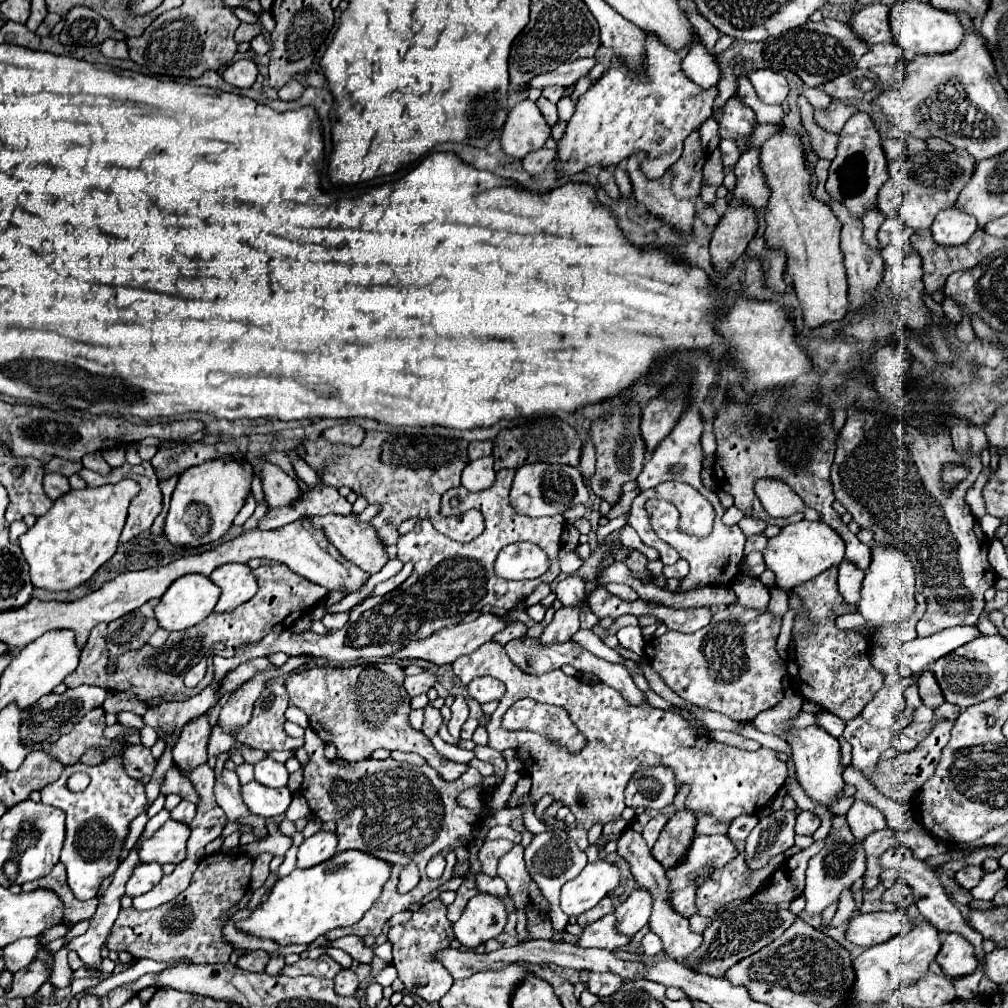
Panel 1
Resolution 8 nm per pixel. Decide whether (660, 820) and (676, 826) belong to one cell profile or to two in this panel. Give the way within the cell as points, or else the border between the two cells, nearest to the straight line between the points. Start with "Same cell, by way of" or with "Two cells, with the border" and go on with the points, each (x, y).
Two cells, with the border (651, 849), (654, 847), (656, 840), (659, 838), (660, 832), (663, 831), (663, 827), (666, 825), (666, 822), (668, 822), (670, 815)

